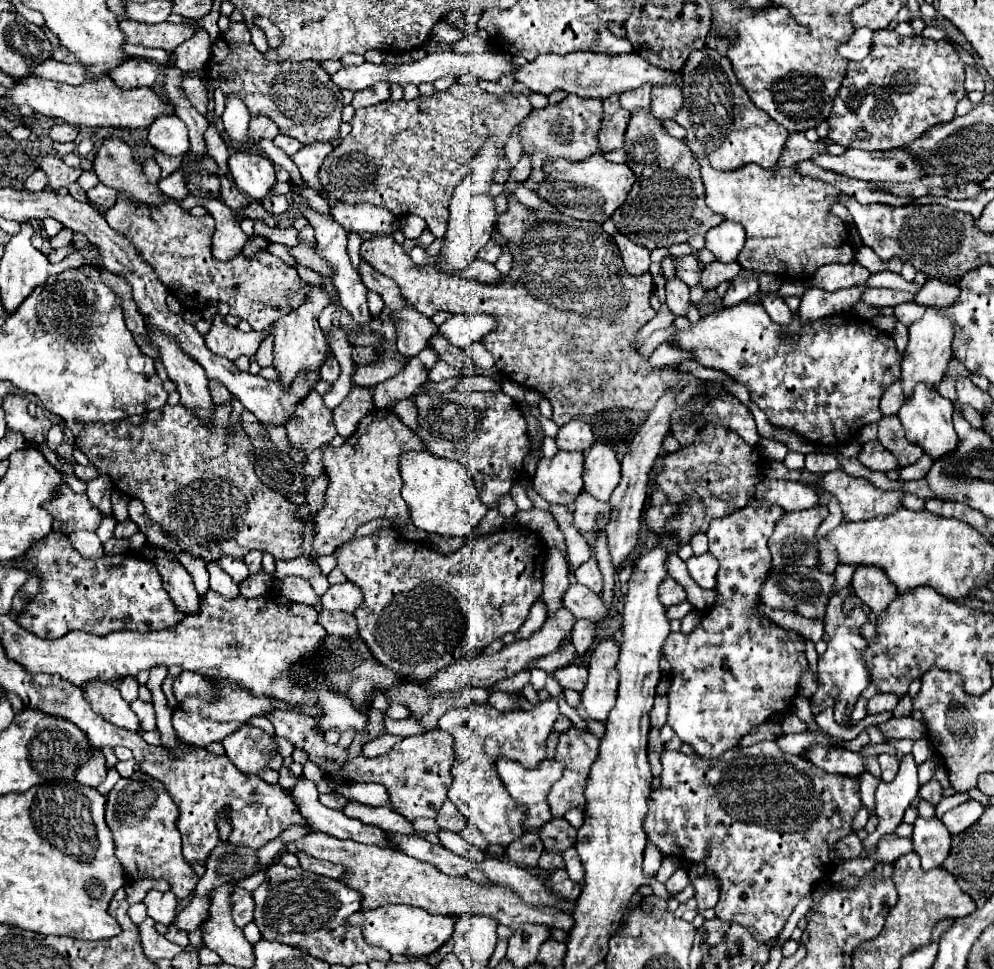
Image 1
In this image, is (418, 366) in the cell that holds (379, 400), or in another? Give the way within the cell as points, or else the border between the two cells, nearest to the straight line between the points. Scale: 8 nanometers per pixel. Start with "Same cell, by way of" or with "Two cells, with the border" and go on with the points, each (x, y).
Same cell, by way of (406, 389)

